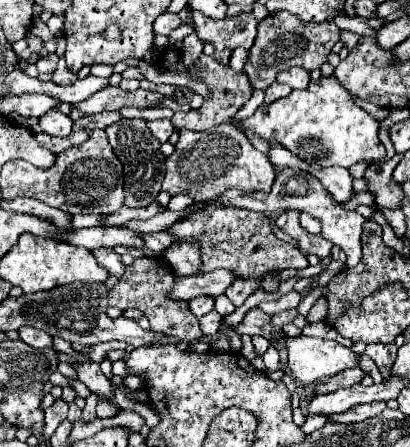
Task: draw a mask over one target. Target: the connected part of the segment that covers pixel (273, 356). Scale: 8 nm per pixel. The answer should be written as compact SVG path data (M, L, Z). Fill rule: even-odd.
M268 348L264 354L262 354L262 360L266 364L268 370L280 370L280 356L278 356L278 350L276 348Z

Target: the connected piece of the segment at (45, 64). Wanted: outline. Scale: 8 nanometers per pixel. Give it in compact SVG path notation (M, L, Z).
M50 53L39 59L35 65L39 73L52 74L56 69L58 61L59 57L55 53Z

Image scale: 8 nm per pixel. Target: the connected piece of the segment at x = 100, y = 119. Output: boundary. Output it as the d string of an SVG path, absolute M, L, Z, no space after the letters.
M104 112L104 114L94 114L94 116L82 116L80 120L74 122L74 130L84 130L84 128L108 128L110 124L118 122L122 116L120 112Z

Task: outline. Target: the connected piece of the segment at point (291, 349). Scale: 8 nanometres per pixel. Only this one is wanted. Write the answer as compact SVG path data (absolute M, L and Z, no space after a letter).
M288 338L288 370L296 382L308 384L358 366L358 354L334 340Z

